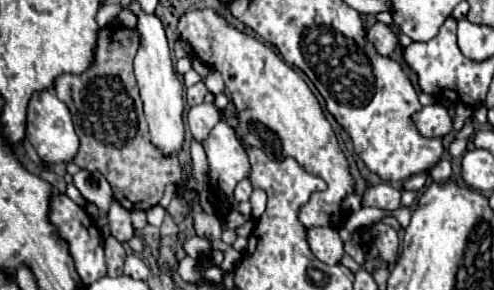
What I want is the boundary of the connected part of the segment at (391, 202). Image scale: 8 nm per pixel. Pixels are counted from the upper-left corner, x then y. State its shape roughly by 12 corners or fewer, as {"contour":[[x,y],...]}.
{"contour":[[387,182],[367,188],[365,206],[397,210],[401,190]]}

